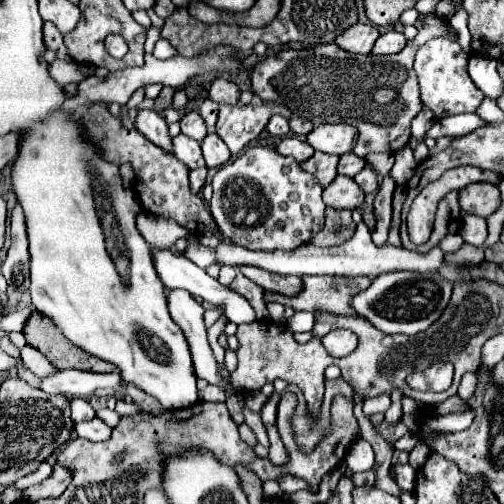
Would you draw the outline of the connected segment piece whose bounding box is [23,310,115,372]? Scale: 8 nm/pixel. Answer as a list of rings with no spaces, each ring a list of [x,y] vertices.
[[[33,310],[31,316],[27,318],[23,334],[27,338],[27,344],[37,348],[41,354],[45,354],[59,370],[63,368],[77,368],[77,370],[91,370],[91,372],[113,372],[115,370],[111,362],[89,356],[81,348],[73,346],[61,334],[61,330],[37,310]]]

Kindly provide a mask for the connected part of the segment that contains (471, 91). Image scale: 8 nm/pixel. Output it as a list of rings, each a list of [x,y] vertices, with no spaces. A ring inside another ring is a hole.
[[[433,38],[427,44],[423,44],[417,50],[415,56],[415,72],[419,78],[419,88],[421,88],[421,100],[427,108],[433,110],[435,118],[445,118],[453,114],[463,114],[463,112],[475,112],[485,98],[479,88],[475,88],[473,80],[469,78],[467,72],[467,56],[463,54],[461,46],[453,40],[447,38]]]

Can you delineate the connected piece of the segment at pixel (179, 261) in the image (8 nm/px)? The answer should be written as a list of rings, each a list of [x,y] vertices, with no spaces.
[[[157,250],[153,254],[153,264],[155,264],[155,270],[161,278],[161,282],[167,286],[167,288],[183,288],[187,292],[191,292],[195,298],[201,298],[203,302],[209,302],[211,306],[215,308],[221,308],[223,316],[233,322],[233,324],[245,324],[245,322],[255,322],[255,310],[251,308],[251,304],[235,290],[231,290],[229,286],[223,286],[219,284],[215,278],[211,278],[205,270],[201,270],[199,266],[195,266],[191,260],[187,260],[185,256],[177,256],[173,254],[171,250]]]

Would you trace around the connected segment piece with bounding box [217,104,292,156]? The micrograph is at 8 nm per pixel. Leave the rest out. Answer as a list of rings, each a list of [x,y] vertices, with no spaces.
[[[280,104],[220,105],[217,134],[225,140],[231,154],[239,156],[239,152],[251,140],[259,137],[271,116],[275,114],[285,116],[288,120],[292,117],[291,110]]]

